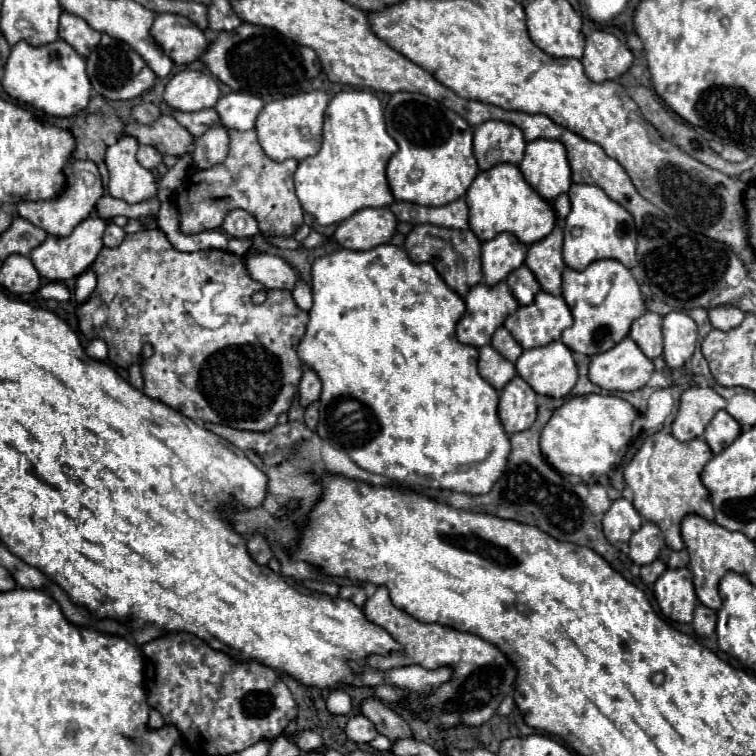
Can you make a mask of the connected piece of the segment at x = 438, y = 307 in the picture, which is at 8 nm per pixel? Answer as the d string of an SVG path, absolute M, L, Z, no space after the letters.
M381 244L377 248L355 252L355 250L337 250L333 254L321 256L311 266L311 288L313 288L313 306L309 310L309 324L307 332L301 338L299 344L299 358L303 364L313 368L323 384L321 398L319 398L319 426L317 434L329 442L331 446L343 450L349 454L349 458L363 470L387 476L395 482L405 482L421 488L447 488L455 492L465 494L487 494L491 490L491 484L503 474L503 468L507 466L507 452L511 450L511 444L507 440L507 434L503 432L503 426L497 418L497 402L499 396L491 384L487 384L479 372L477 372L477 348L471 348L467 344L459 344L455 336L455 324L459 322L459 316L465 312L465 302L457 292L451 292L443 278L437 274L437 270L429 264L413 264L407 260L407 252L393 244Z

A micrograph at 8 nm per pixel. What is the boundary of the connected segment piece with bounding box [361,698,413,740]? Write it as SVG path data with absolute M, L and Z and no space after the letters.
M379 698L365 700L361 710L375 724L377 732L387 736L389 740L403 740L403 738L413 736L409 724L401 716L397 716L393 710L389 710Z

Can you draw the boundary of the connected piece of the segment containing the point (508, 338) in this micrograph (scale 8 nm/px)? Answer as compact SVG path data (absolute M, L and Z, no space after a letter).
M503 326L495 330L495 336L491 338L491 346L493 346L501 356L505 356L505 358L511 360L511 362L515 362L515 360L521 356L521 352L523 352L523 348L515 342L515 338L513 338Z

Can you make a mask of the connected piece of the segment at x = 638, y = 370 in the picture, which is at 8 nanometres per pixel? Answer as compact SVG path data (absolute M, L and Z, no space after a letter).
M627 336L615 348L591 356L589 380L603 390L633 392L647 384L653 370L653 362Z

